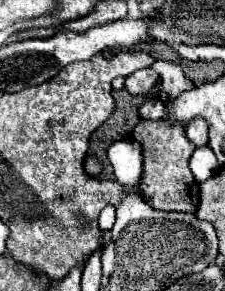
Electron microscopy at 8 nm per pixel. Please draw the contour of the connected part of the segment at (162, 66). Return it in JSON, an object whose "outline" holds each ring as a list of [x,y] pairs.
{"outline":[[[158,60],[158,62],[152,64],[152,68],[162,78],[162,92],[160,92],[162,100],[170,100],[170,98],[178,96],[182,90],[190,90],[192,88],[192,82],[184,76],[184,72],[182,72],[182,68],[178,64]]]}

